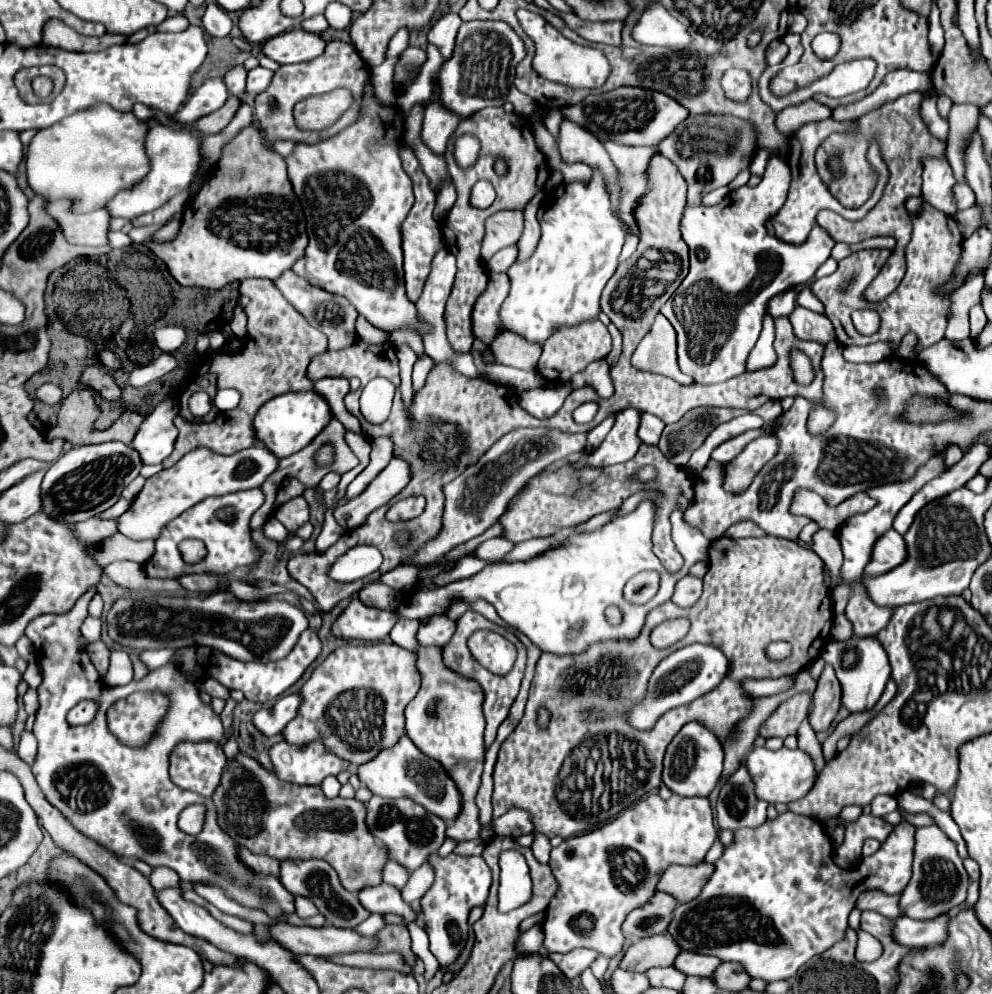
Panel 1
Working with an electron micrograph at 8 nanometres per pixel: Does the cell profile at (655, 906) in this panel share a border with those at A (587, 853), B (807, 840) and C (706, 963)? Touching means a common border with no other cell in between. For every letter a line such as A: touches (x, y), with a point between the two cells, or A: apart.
A: touches (628, 913)
B: touches (671, 917)
C: apart

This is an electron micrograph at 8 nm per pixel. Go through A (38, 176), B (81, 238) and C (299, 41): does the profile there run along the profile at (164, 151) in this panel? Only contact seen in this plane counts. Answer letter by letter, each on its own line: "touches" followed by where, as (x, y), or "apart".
A: touches (144, 173)
B: touches (107, 212)
C: apart

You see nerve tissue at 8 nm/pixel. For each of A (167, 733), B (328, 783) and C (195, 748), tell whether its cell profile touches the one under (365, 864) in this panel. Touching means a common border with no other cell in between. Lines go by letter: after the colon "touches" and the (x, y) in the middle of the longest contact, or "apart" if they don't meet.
A: touches (219, 824)
B: touches (326, 794)
C: touches (219, 780)

